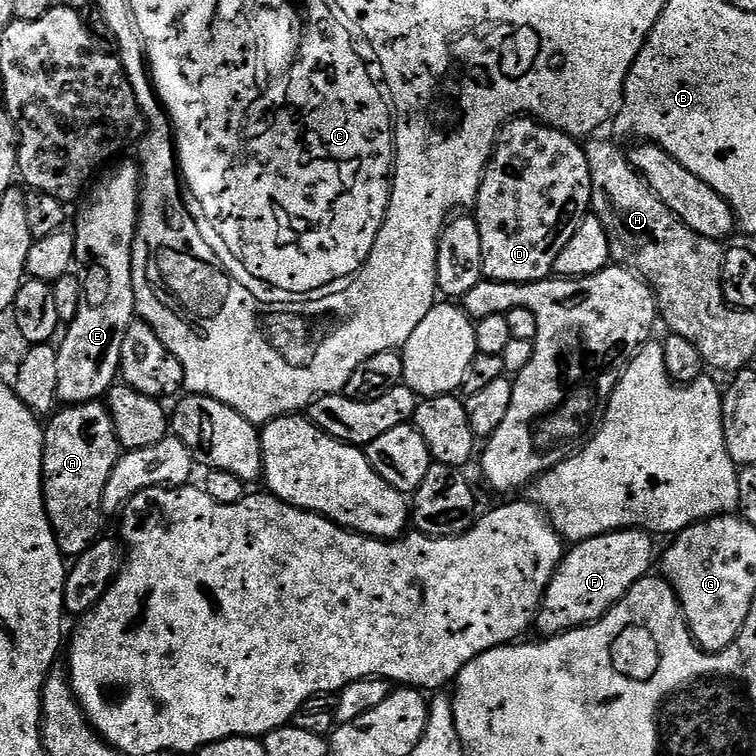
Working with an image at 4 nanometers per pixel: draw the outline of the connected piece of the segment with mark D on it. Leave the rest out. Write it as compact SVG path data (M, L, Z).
M535 118L509 120L492 151L474 205L474 219L482 238L484 279L503 284L533 284L549 279L558 254L578 234L578 226L590 215L591 206L592 179L581 141Z

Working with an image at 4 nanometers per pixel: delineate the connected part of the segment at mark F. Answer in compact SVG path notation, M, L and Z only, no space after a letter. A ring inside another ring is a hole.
M621 528L618 532L607 532L606 534L602 534L601 536L595 536L594 538L590 538L589 540L579 541L575 546L569 547L567 551L565 551L563 560L560 561L559 566L556 567L556 573L552 575L550 578L550 582L548 583L548 589L544 591L544 597L542 598L542 602L540 603L540 611L534 621L535 627L538 629L541 628L543 635L545 637L550 637L557 635L562 632L568 631L570 628L582 628L585 624L593 624L596 620L600 620L604 617L606 613L613 606L618 603L618 601L625 596L625 594L631 590L632 587L636 583L641 580L643 576L649 575L653 571L654 568L654 556L652 560L652 540L653 537L649 535L647 531L637 530L634 528Z

